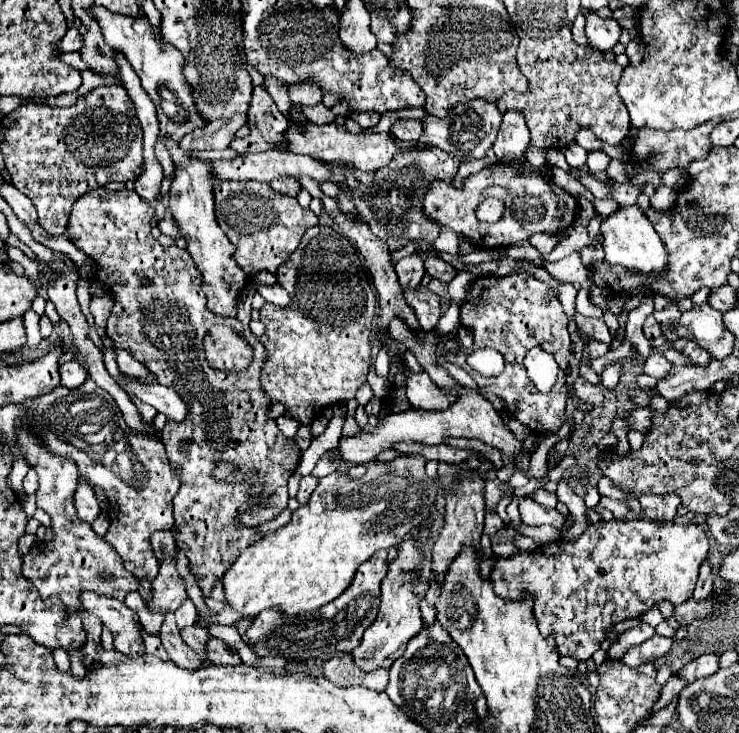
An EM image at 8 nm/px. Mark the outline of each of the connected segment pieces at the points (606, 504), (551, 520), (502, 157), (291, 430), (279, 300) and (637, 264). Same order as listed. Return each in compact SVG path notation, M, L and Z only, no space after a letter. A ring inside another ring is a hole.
M601 496L598 505L601 508L611 511L614 518L620 519L630 511L630 508L625 502L617 501L618 500L613 500L608 497Z
M523 498L519 502L519 516L521 516L521 522L527 526L551 524L551 526L561 530L565 524L565 516L561 516L557 510L549 510L545 506L533 502L531 498Z
M519 112L503 114L503 122L493 144L493 152L503 164L517 164L523 162L525 152L529 148L529 128L525 126L525 118Z
M283 414L283 416L279 416L277 418L277 424L279 424L279 430L287 436L287 438L293 438L295 436L295 432L297 432L297 424L295 424L295 420L291 420L291 416L287 416L287 414Z
M275 284L275 286L257 286L257 290L259 290L259 294L269 302L269 304L275 304L275 306L283 306L283 308L287 308L289 306L289 294L279 286L279 284Z
M639 204L631 206L619 206L613 214L609 214L601 222L601 232L605 236L603 248L605 248L605 260L611 264L621 264L629 270L639 270L639 272L651 272L651 270L661 270L667 264L667 252L665 246L639 208Z

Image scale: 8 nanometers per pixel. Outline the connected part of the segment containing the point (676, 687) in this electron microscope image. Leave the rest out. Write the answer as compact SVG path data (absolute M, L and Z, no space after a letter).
M673 674L673 676L667 680L667 684L663 686L663 694L661 694L661 698L659 698L659 704L657 704L655 712L661 710L661 708L665 708L685 686L687 686L687 680L679 680L679 676Z

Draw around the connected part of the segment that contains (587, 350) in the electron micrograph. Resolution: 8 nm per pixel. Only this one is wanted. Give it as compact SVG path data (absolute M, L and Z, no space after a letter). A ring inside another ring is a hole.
M590 340L584 345L582 354L583 356L589 356L592 359L602 357L609 351L610 345L598 342L595 340Z

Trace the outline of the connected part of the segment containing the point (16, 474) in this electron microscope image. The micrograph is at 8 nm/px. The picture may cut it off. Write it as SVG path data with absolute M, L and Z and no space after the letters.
M13 460L13 470L11 470L7 482L9 482L9 486L17 494L23 494L22 483L27 472L29 472L29 466L23 460Z

